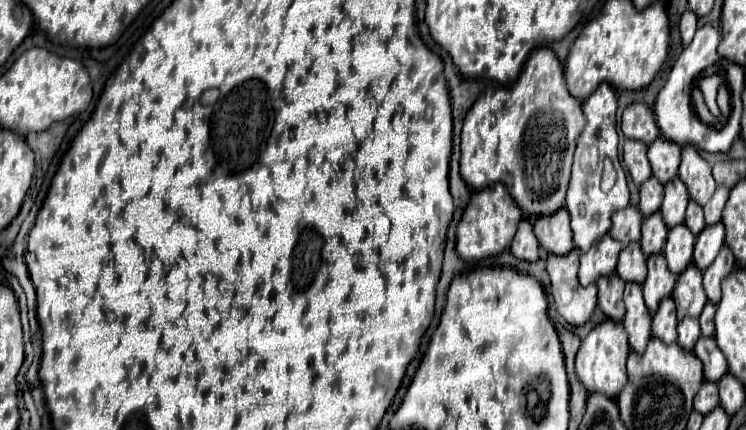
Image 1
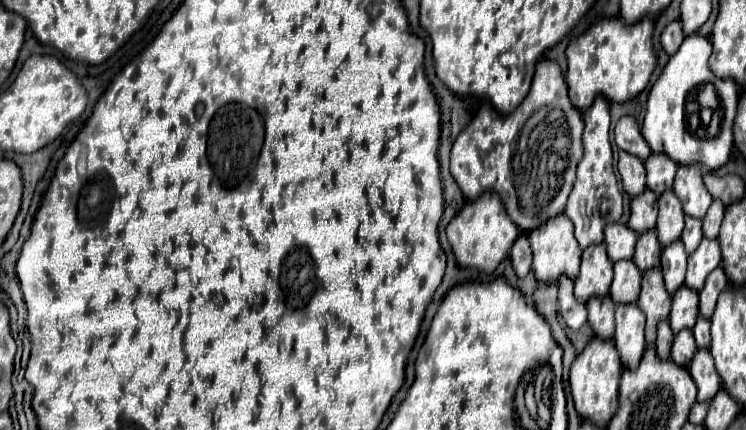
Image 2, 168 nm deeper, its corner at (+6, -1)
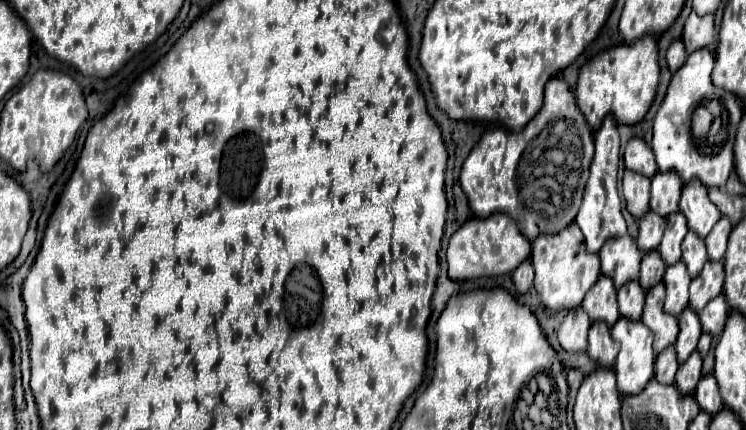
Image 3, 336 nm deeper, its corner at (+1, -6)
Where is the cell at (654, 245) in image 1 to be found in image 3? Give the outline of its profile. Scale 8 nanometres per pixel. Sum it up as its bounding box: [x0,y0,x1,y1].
[640,252,666,290]

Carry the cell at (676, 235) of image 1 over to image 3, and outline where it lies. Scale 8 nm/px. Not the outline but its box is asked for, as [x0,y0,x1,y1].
[664,262,690,316]

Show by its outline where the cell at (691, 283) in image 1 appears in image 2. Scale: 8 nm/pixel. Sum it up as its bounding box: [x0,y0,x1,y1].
[669,285,699,333]

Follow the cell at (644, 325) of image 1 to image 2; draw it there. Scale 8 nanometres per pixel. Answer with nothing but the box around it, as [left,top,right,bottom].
[615,303,645,369]

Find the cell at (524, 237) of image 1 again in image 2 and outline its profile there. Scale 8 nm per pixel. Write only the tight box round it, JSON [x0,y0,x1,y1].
[511,235,533,277]

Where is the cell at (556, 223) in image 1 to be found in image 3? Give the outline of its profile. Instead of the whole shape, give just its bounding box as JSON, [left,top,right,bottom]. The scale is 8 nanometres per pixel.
[530,224,600,314]

